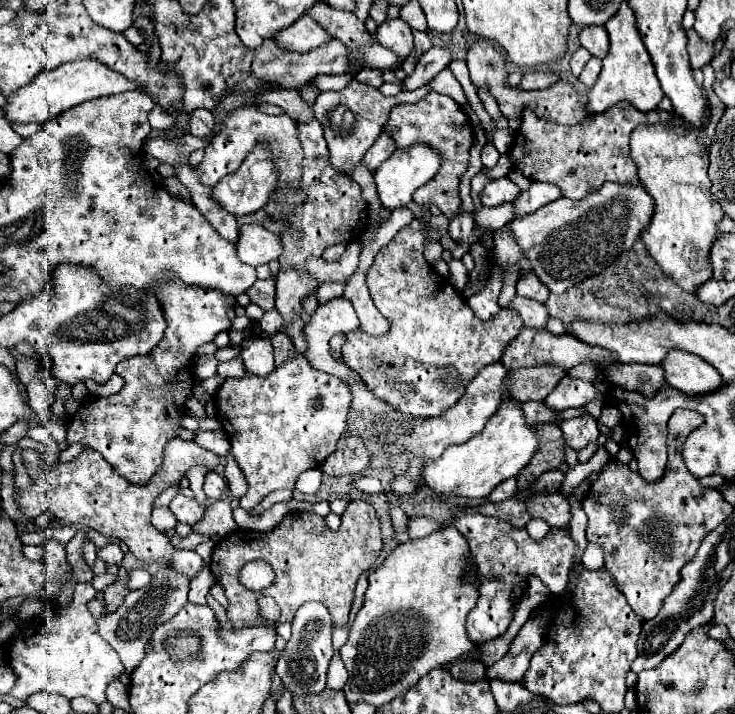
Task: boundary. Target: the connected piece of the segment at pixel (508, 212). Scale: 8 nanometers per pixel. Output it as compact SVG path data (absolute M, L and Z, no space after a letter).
M508 202L508 204L494 206L494 208L486 208L486 206L480 208L474 214L474 220L476 220L476 226L480 226L480 228L498 230L512 220L512 214L514 214L514 204Z

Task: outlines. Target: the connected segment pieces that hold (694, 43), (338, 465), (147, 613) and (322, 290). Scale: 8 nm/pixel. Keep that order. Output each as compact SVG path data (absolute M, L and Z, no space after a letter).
M690 28L686 30L688 36L688 56L690 56L690 66L692 68L702 68L704 64L708 64L714 56L714 46L704 42L700 36L696 36L696 32Z
M346 430L338 442L336 452L332 456L328 456L320 468L328 476L356 478L362 474L362 470L368 466L368 462L370 462L370 456L364 446L364 440L358 434L354 434L352 430Z
M162 564L162 568L152 576L152 582L146 588L132 590L116 612L100 618L98 632L118 652L128 674L142 662L144 646L150 640L152 632L160 624L166 624L168 620L172 620L178 614L178 610L188 602L188 598L186 598L188 590L190 590L190 580L186 576L174 572L172 568L168 568L168 564Z
M342 280L342 282L324 282L318 288L318 304L326 304L328 300L342 296L344 286L346 286L346 280Z

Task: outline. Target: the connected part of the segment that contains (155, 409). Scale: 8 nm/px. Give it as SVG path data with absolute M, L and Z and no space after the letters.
M170 276L166 284L152 284L152 292L154 296L158 296L168 324L164 338L158 342L158 348L154 348L154 352L148 352L146 356L136 356L118 364L114 372L124 378L124 388L118 394L96 398L90 404L86 400L82 408L78 408L76 414L70 418L66 428L68 446L82 444L84 448L98 450L100 454L104 454L110 466L132 484L146 484L162 466L164 446L168 440L178 436L178 428L182 426L182 416L184 416L184 404L192 398L192 386L194 386L192 366L194 366L196 350L202 344L212 342L218 332L230 330L232 322L228 320L226 312L228 308L236 306L236 296L218 292L216 288L198 288L198 286L182 284L182 280L174 280L174 276Z

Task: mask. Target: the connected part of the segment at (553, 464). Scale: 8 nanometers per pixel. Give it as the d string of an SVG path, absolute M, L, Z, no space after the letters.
M538 424L536 426L540 438L540 450L530 460L530 464L518 476L518 490L528 488L542 472L560 468L566 458L566 442L558 424Z

